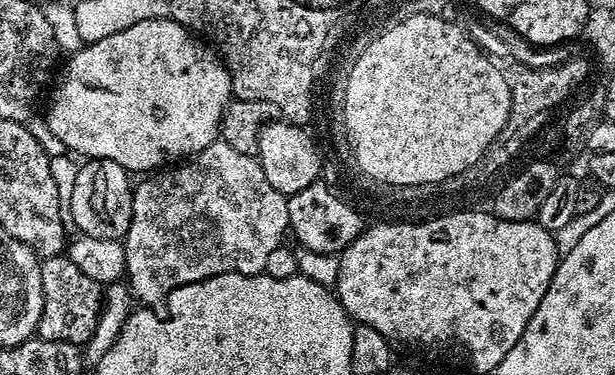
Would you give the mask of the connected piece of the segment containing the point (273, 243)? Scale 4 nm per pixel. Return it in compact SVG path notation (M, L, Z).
M216 139L212 145L205 147L200 153L194 157L184 160L176 169L172 167L164 168L162 171L152 172L143 182L134 186L131 195L131 222L129 223L129 231L125 238L123 250L125 251L125 259L127 260L126 280L129 282L129 288L136 298L139 297L144 306L158 306L164 299L170 295L174 289L189 283L197 283L204 281L210 277L217 275L225 275L226 273L240 273L246 277L254 277L256 273L262 273L265 262L269 259L272 251L277 251L279 245L284 244L285 238L288 236L290 223L289 211L287 210L287 197L277 191L277 187L273 187L273 183L269 183L269 179L265 179L265 171L263 165L259 162L258 156L250 157L241 151L233 151L233 147L229 147L227 142L222 139Z

